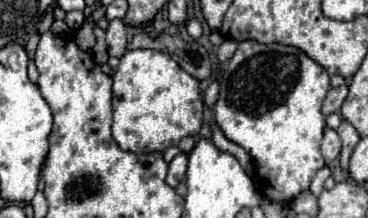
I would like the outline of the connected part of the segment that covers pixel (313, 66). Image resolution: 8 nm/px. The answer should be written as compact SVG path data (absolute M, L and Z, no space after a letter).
M255 40L239 42L237 52L229 60L221 76L221 92L215 104L215 120L223 134L245 148L245 152L257 164L257 178L263 188L263 196L275 202L289 202L299 192L307 190L315 172L325 166L321 156L321 138L325 130L325 118L321 114L323 98L329 90L329 74L317 62L313 62L305 52L293 46L281 44L259 44Z

